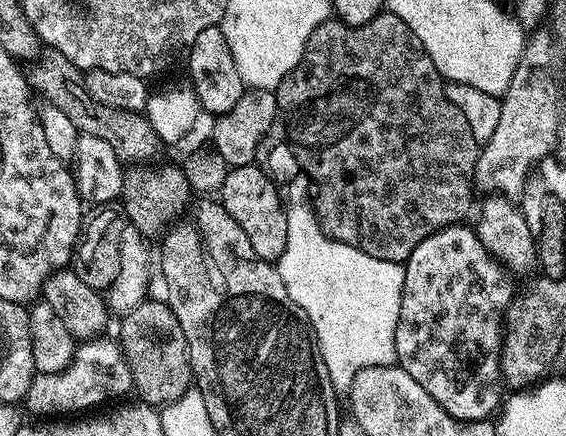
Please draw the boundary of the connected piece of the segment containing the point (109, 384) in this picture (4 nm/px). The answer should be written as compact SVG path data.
M92 338L92 339L82 339L80 343L76 345L73 349L73 357L71 358L69 364L63 370L59 370L55 374L43 374L42 372L37 372L36 375L33 377L33 381L31 382L29 389L25 394L25 398L23 401L23 408L26 413L34 412L34 417L37 418L69 418L72 417L74 414L85 414L88 413L90 410L97 410L100 409L102 406L100 404L105 404L108 400L117 400L120 396L125 396L128 392L132 393L134 391L133 387L133 375L131 374L131 366L123 350L121 349L120 343L116 339L113 340L101 340L103 338Z

